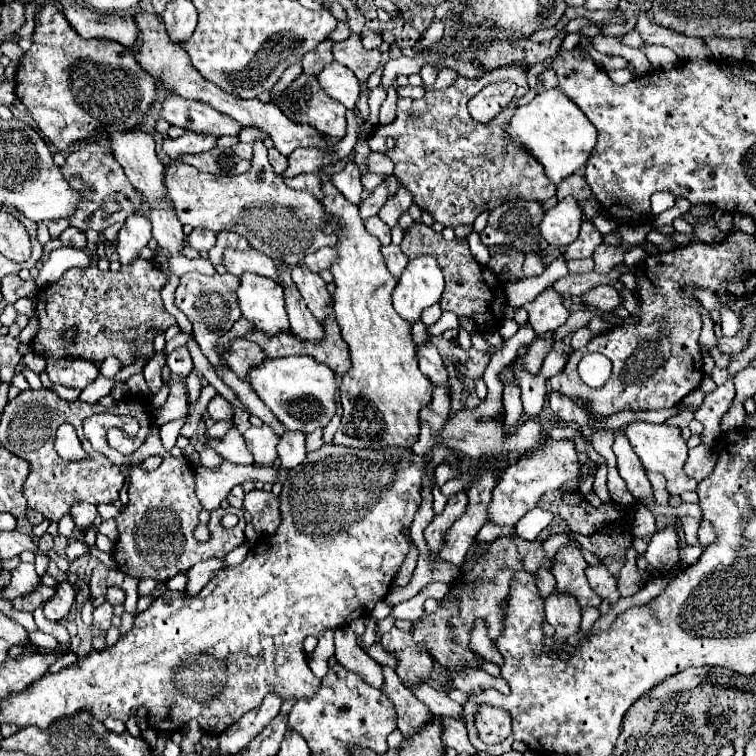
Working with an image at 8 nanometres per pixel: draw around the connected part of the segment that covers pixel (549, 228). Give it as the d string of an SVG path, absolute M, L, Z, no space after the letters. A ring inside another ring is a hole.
M566 196L544 214L540 224L540 234L552 246L568 246L578 238L582 220L584 220L584 212L578 200Z

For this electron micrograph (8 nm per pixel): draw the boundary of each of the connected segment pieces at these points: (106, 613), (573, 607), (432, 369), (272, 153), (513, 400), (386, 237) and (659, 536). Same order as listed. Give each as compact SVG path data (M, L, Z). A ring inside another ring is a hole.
M104 602L94 610L94 628L98 630L108 630L112 626L112 616L114 616L114 606Z
M554 590L552 596L544 604L544 610L546 610L546 620L554 622L554 626L556 626L556 634L554 634L556 642L564 642L568 636L578 632L582 616L580 616L578 604L574 602L572 596L558 594Z
M430 340L424 342L424 344L418 344L416 358L418 358L418 364L420 364L422 374L426 374L436 384L446 384L448 386L446 368L444 368L444 364L442 364L442 360L438 356L436 346Z
M274 148L268 150L268 160L270 160L270 164L272 164L272 168L274 168L276 174L282 174L282 172L286 170L286 166L288 166L286 156L282 156L282 154L280 154L278 150L274 150Z
M504 384L503 404L506 416L503 423L503 429L508 433L512 433L512 429L521 423L521 415L523 412L520 389L513 384Z
M372 216L372 218L366 220L366 230L368 230L372 236L376 236L376 238L382 242L382 246L390 244L390 228L388 228L378 216Z
M668 526L664 530L658 530L650 542L648 542L648 550L646 550L646 560L660 572L668 572L680 558L678 558L678 530L674 526Z

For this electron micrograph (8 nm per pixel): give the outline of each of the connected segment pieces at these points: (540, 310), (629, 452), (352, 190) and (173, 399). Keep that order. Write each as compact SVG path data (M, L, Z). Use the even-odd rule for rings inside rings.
M554 286L544 288L544 292L540 292L536 300L524 304L524 308L528 310L528 320L536 336L552 332L568 320L568 310L564 308L562 296L554 290Z
M618 430L616 432L616 440L614 440L614 454L618 458L618 472L624 478L630 494L636 500L652 500L654 498L654 490L650 480L646 478L646 470L640 462L640 458L634 454L630 442L626 436L622 436Z
M346 160L346 168L338 174L334 174L330 178L330 182L346 196L346 200L350 200L352 204L360 204L360 196L362 196L362 182L360 182L360 170L354 162Z
M170 382L170 394L162 410L156 414L156 424L166 424L170 420L188 414L188 390L182 382Z

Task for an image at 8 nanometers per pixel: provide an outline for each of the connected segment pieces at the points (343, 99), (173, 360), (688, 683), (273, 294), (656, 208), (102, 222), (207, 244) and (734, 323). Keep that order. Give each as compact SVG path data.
M330 62L322 72L318 72L316 78L330 98L344 104L346 108L354 108L360 94L360 82L356 80L354 72L350 72L350 68L338 62Z
M180 346L168 354L168 368L172 370L172 374L178 374L178 376L188 376L192 372L194 366L188 346Z
M686 668L666 680L662 680L660 684L656 684L650 692L648 692L648 698L652 700L662 700L674 692L680 692L680 690L690 690L690 688L696 688L700 682L706 680L706 672L710 668Z
M244 274L236 290L242 316L266 336L288 332L288 312L284 306L284 288L256 274Z
M656 192L652 196L652 206L650 206L650 216L656 216L668 208L674 206L674 196L670 192Z
M102 142L76 144L76 148L68 154L68 158L60 170L62 170L64 178L70 182L70 186L84 192L86 200L82 202L82 206L78 206L78 214L74 214L74 218L68 218L70 226L74 226L82 232L86 232L86 230L102 232L116 222L124 222L132 214L144 214L144 210L148 208L144 194L138 192L128 182L122 166L118 166L116 158Z
M192 230L190 236L188 236L188 244L192 248L196 248L198 252L200 250L210 250L216 244L216 234L210 232L210 230Z
M722 308L720 310L720 326L722 326L722 332L728 334L728 336L734 336L738 330L740 330L740 320L736 316L736 312L732 312L730 308Z

